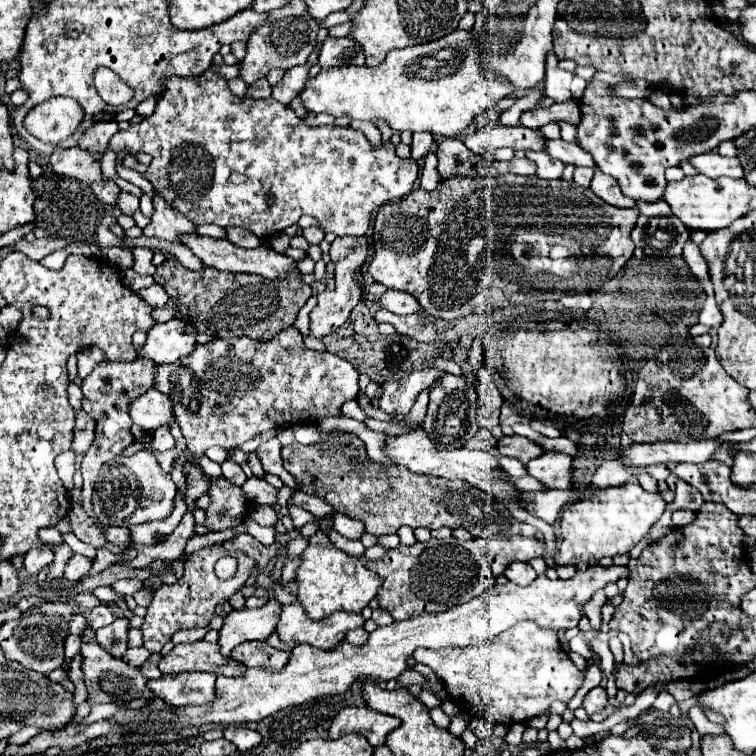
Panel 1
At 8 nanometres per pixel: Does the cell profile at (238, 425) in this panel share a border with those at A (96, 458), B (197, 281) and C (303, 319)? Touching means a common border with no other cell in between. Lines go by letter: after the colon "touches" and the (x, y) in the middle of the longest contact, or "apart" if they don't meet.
A: touches (154, 375)
B: touches (253, 338)
C: touches (298, 330)

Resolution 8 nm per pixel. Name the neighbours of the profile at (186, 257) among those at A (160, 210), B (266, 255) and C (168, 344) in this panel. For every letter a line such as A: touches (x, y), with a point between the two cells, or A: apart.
A: touches (161, 239)
B: touches (193, 253)
C: apart

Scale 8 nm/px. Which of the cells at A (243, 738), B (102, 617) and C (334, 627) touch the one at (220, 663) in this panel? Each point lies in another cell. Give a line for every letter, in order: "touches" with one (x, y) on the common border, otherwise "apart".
A: apart
B: apart
C: apart

